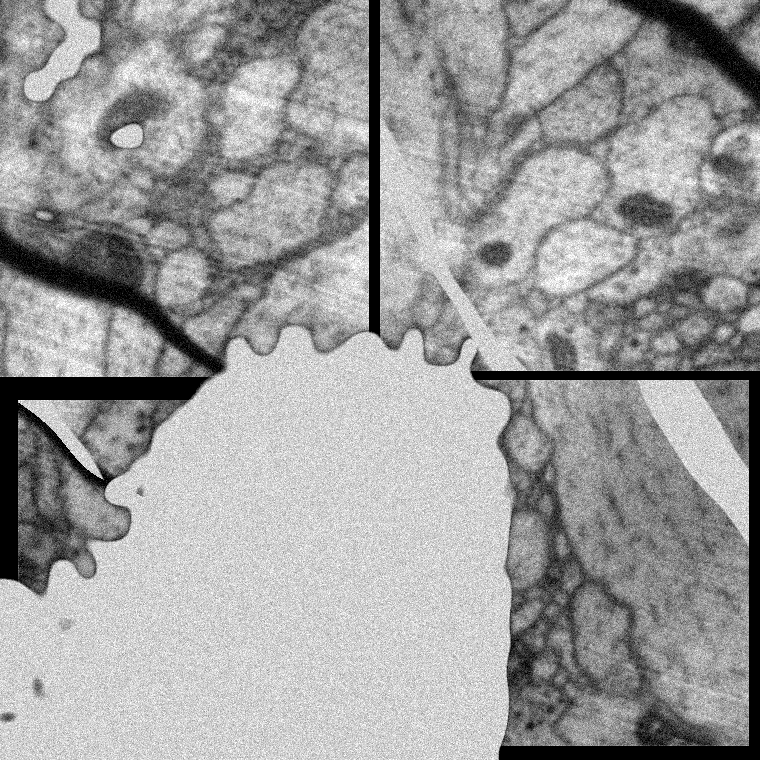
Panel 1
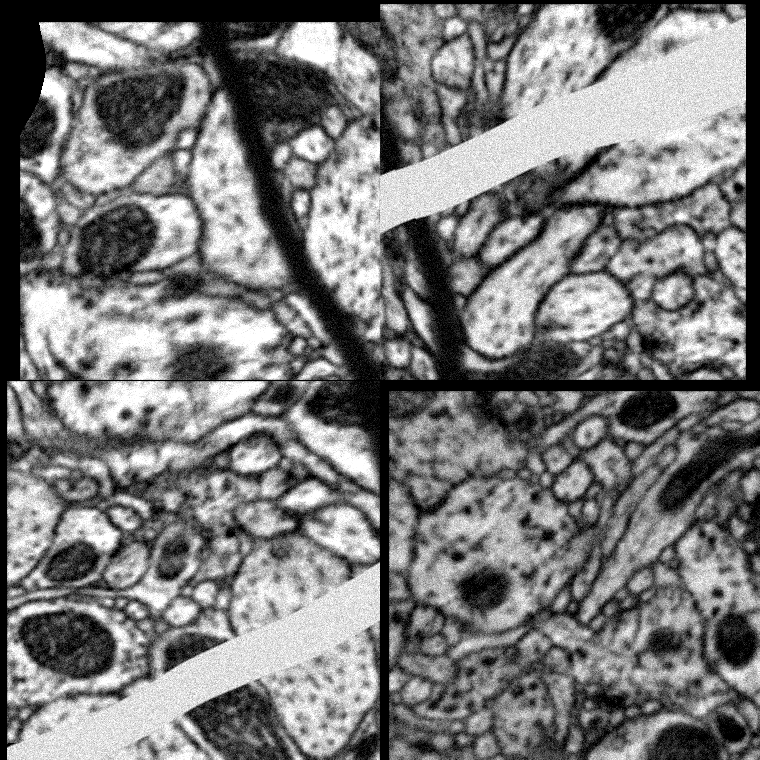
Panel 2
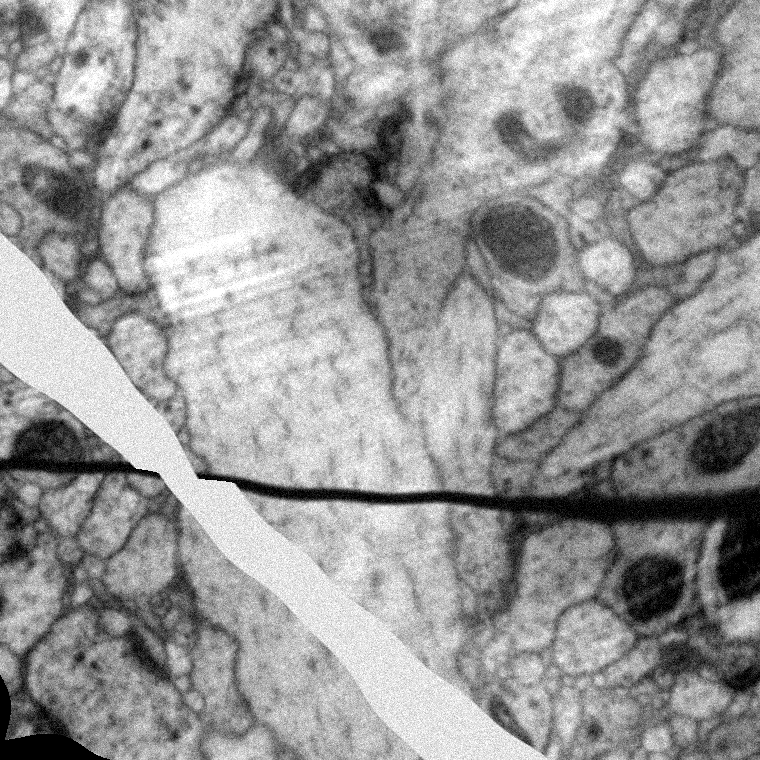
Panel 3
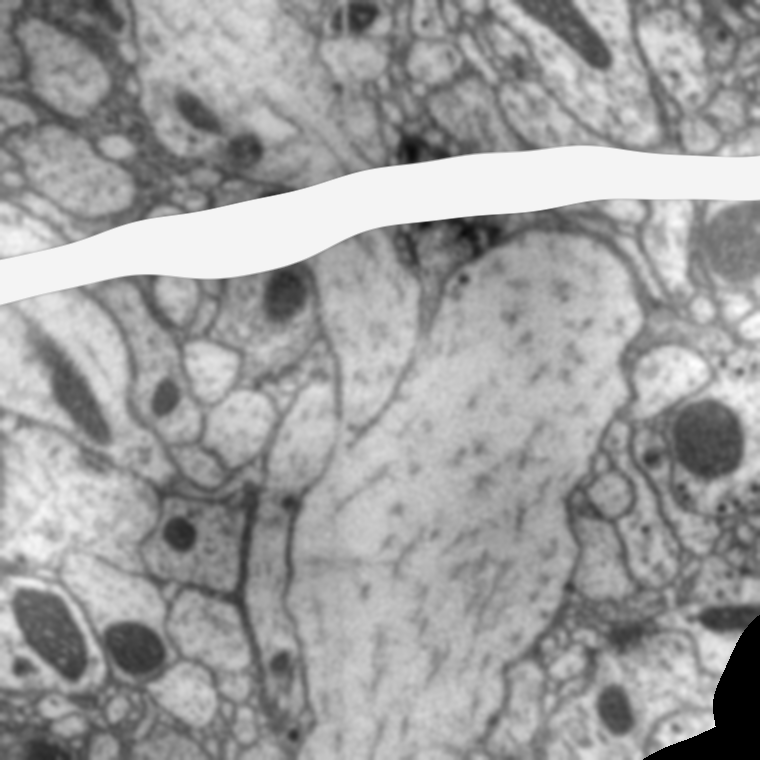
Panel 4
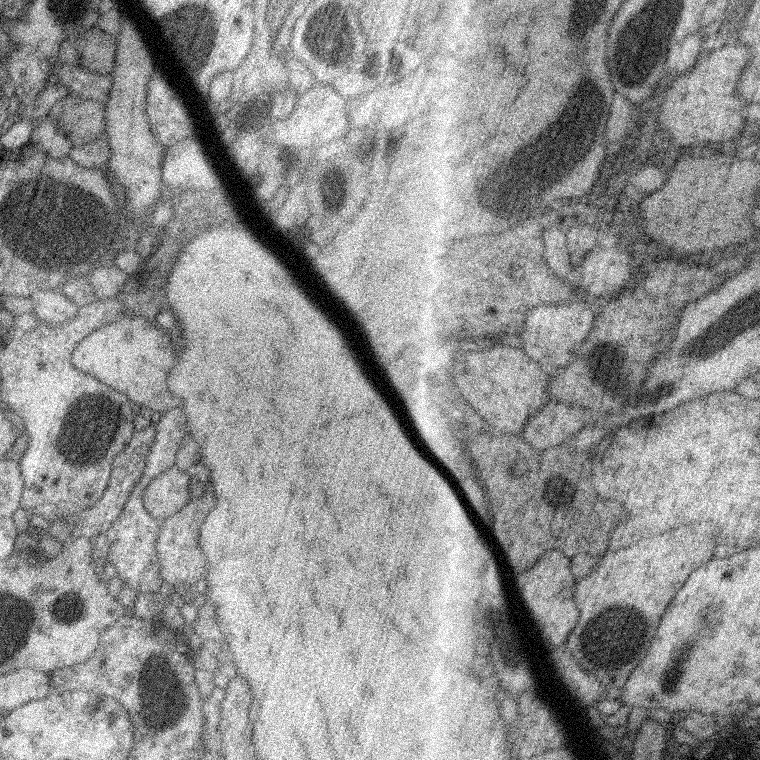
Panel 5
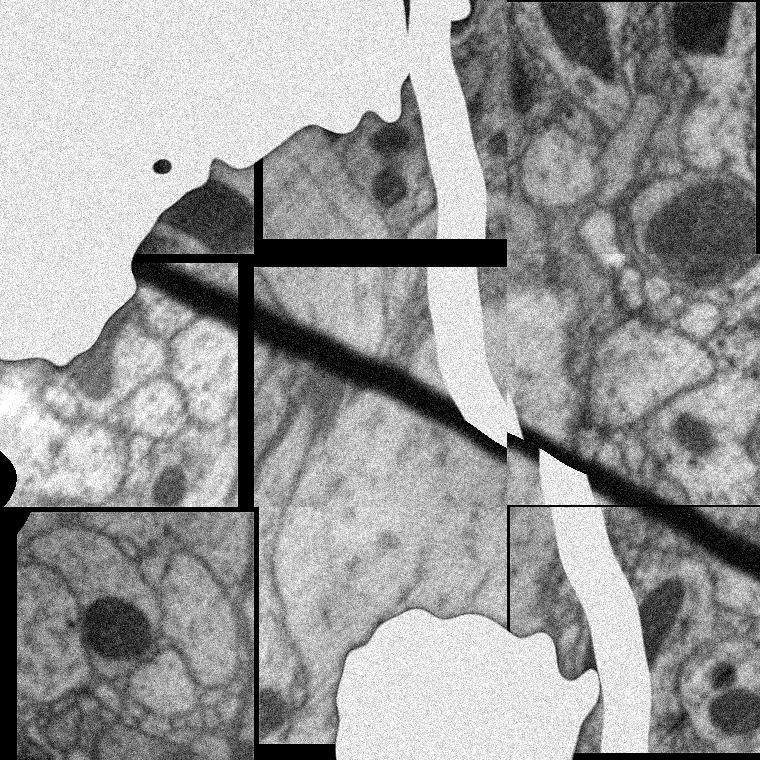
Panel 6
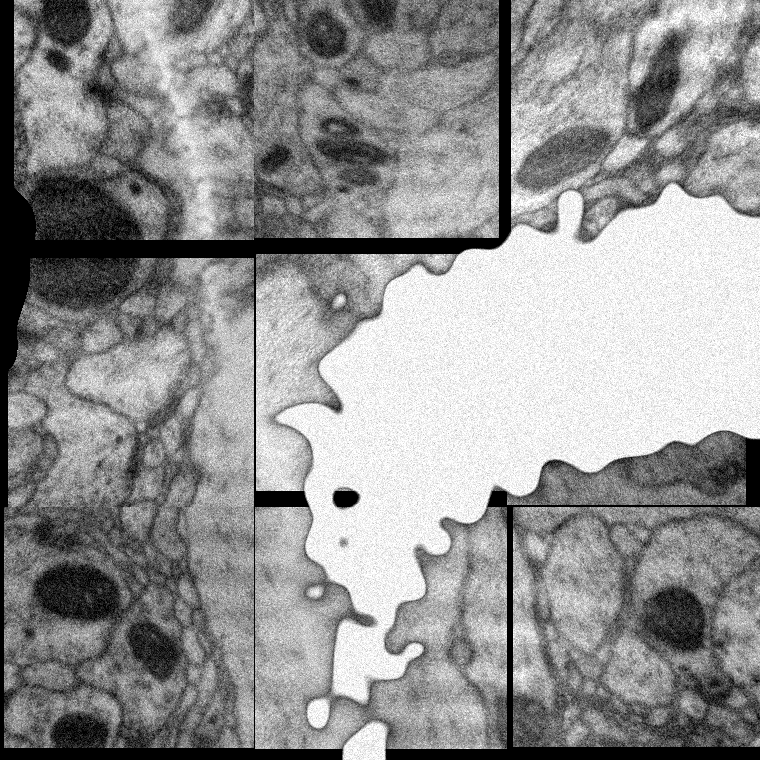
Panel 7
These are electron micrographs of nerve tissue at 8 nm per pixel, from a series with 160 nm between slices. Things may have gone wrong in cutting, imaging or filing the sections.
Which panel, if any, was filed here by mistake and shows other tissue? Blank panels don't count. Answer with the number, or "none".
2

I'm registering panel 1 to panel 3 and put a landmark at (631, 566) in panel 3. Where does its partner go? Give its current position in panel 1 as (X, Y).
(637, 194)

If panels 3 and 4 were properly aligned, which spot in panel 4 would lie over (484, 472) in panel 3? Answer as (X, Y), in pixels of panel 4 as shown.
(263, 499)

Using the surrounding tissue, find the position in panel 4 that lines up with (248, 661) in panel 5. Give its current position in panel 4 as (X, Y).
(516, 659)

